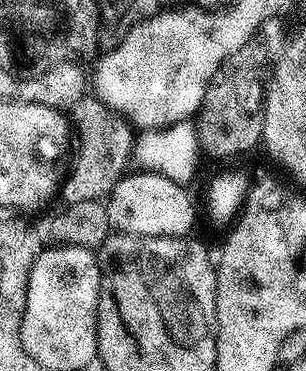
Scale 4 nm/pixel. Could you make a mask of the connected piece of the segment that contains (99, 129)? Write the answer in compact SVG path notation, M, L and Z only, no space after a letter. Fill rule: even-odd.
M96 96L81 98L74 105L72 126L76 131L78 155L74 158L74 167L70 170L70 176L67 180L65 177L64 185L60 190L61 197L66 197L66 200L73 199L76 202L84 200L97 202L109 195L110 189L127 173L128 167L126 165L131 165L132 162L132 156L126 153L126 146L134 149L136 134L134 130L126 134L126 131L132 126L129 122L122 126L125 120L122 115L109 110Z

